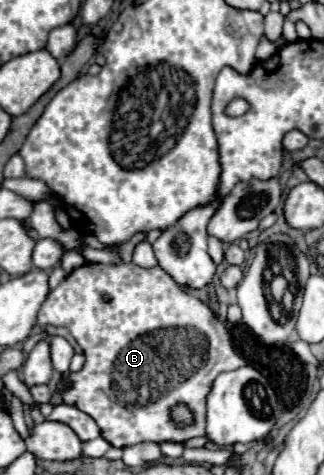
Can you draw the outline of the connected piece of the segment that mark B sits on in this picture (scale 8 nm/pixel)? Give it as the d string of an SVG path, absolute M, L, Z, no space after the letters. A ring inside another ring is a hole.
M142 234L120 246L122 264L84 264L76 268L50 292L38 314L40 326L66 326L86 356L82 370L72 372L70 380L66 380L68 386L62 390L64 404L76 406L92 416L102 430L102 436L116 448L140 442L184 442L194 436L204 436L206 394L210 392L214 378L220 372L246 366L246 360L232 346L226 326L204 302L184 292L162 268L146 270L132 264L132 248L142 240L140 236ZM104 296L108 296L110 302L106 302ZM158 376L164 380L162 388L158 388ZM174 404L186 404L194 416L194 422L182 428L172 426L170 410Z

